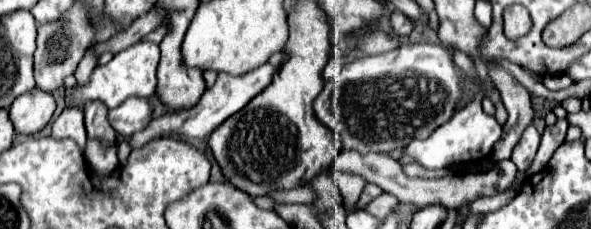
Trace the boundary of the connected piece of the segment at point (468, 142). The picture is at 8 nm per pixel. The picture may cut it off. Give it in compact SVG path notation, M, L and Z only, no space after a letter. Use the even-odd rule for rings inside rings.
M476 58L472 61L482 81L481 90L474 96L474 100L468 102L466 106L462 106L460 110L456 110L454 116L446 124L436 128L426 140L412 140L406 148L406 154L416 158L428 170L440 170L440 168L446 168L446 166L460 166L460 164L466 164L466 162L488 158L492 146L496 144L496 140L502 134L502 128L496 122L496 118L488 116L482 110L482 98L486 96L489 89L495 89L494 82L489 77L487 66L483 61Z

